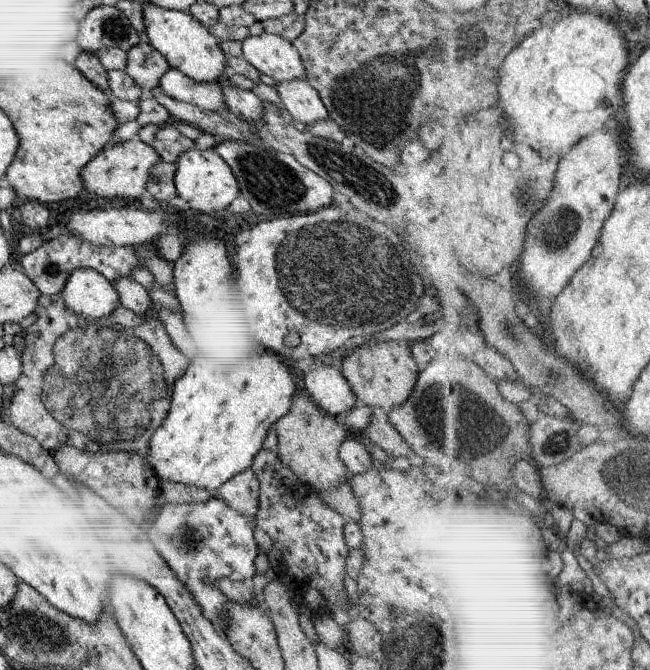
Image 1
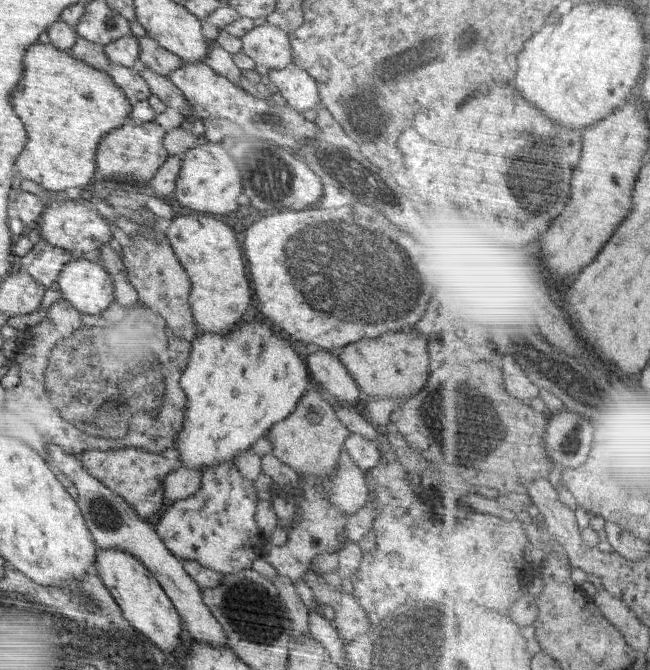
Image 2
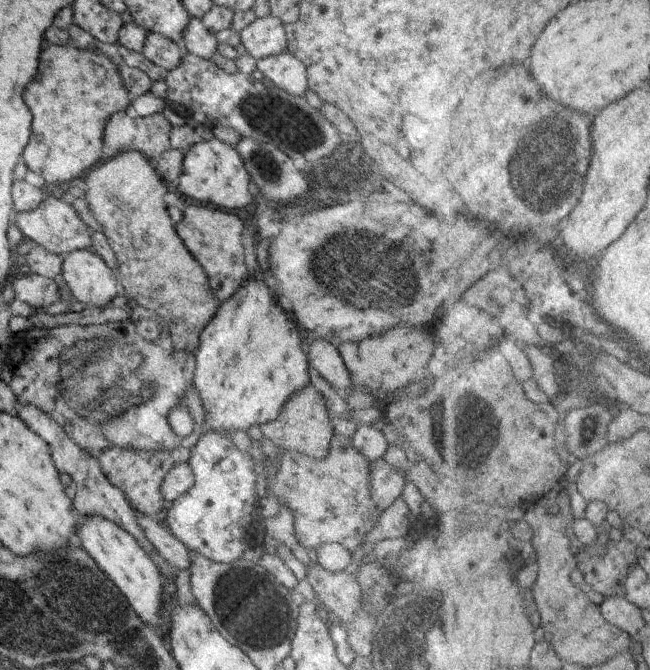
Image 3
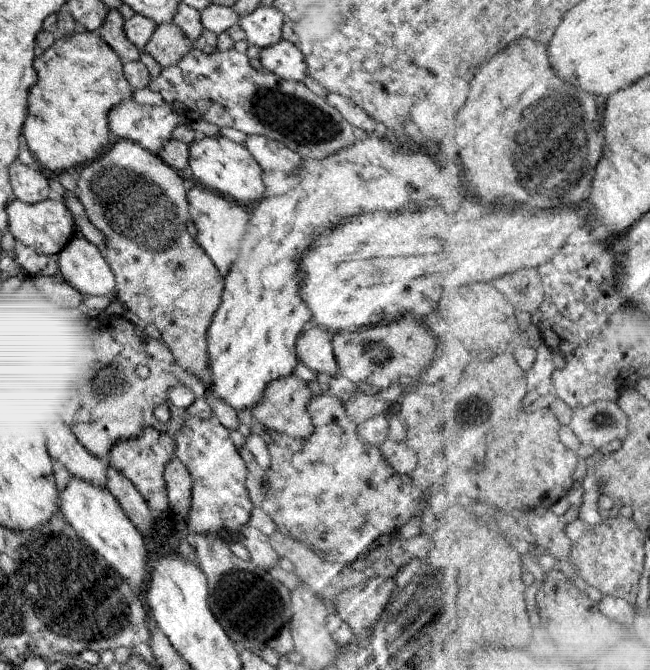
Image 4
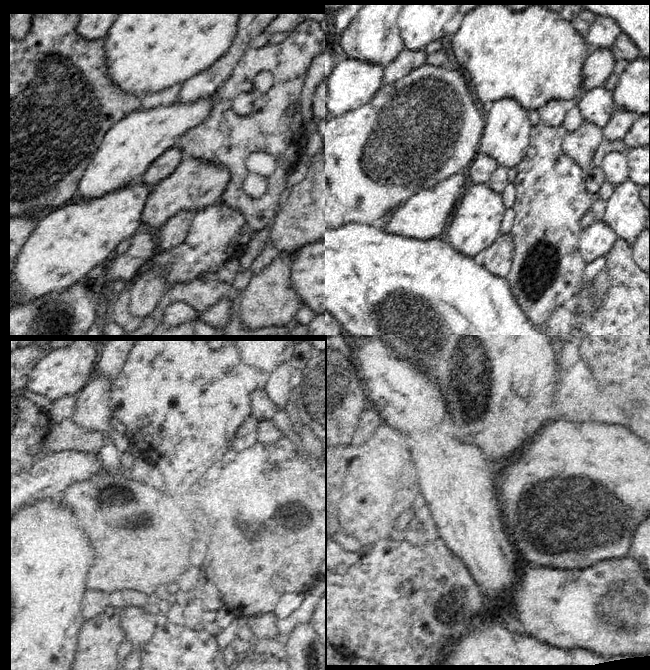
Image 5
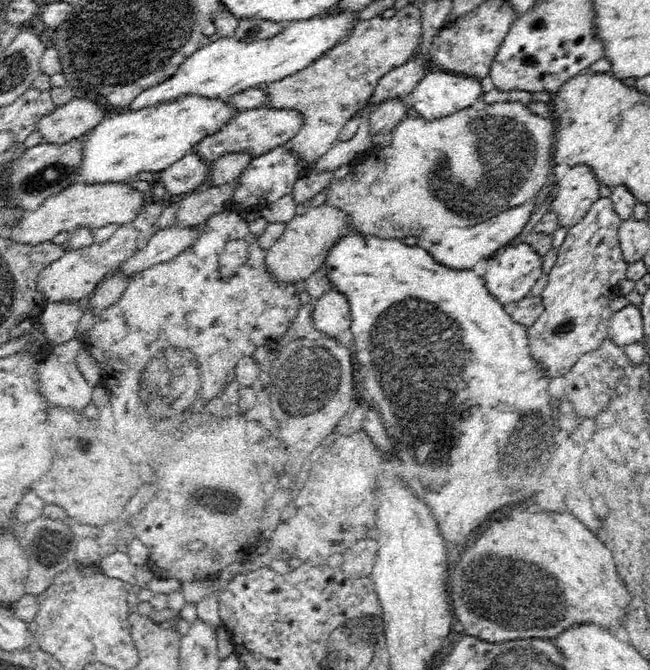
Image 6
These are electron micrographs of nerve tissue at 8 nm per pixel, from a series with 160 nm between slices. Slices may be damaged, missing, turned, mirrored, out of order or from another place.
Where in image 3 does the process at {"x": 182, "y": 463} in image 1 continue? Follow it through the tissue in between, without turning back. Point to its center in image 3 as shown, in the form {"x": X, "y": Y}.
{"x": 249, "y": 361}

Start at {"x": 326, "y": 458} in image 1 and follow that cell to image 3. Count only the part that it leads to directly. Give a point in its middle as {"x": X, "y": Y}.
{"x": 303, "y": 426}

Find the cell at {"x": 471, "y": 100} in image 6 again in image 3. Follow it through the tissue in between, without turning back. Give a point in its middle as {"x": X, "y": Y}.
{"x": 91, "y": 281}

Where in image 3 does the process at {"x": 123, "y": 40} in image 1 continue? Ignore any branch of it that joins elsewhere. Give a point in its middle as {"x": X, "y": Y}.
{"x": 89, "y": 14}

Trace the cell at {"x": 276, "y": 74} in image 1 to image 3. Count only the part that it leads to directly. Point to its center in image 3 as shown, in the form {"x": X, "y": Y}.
{"x": 265, "y": 37}

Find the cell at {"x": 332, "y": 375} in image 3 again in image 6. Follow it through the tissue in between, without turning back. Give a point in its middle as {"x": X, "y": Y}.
{"x": 331, "y": 313}

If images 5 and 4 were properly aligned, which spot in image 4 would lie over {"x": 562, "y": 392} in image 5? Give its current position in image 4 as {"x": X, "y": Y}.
{"x": 432, "y": 116}

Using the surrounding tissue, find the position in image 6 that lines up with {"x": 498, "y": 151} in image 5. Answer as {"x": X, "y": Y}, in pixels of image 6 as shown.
{"x": 549, "y": 209}

